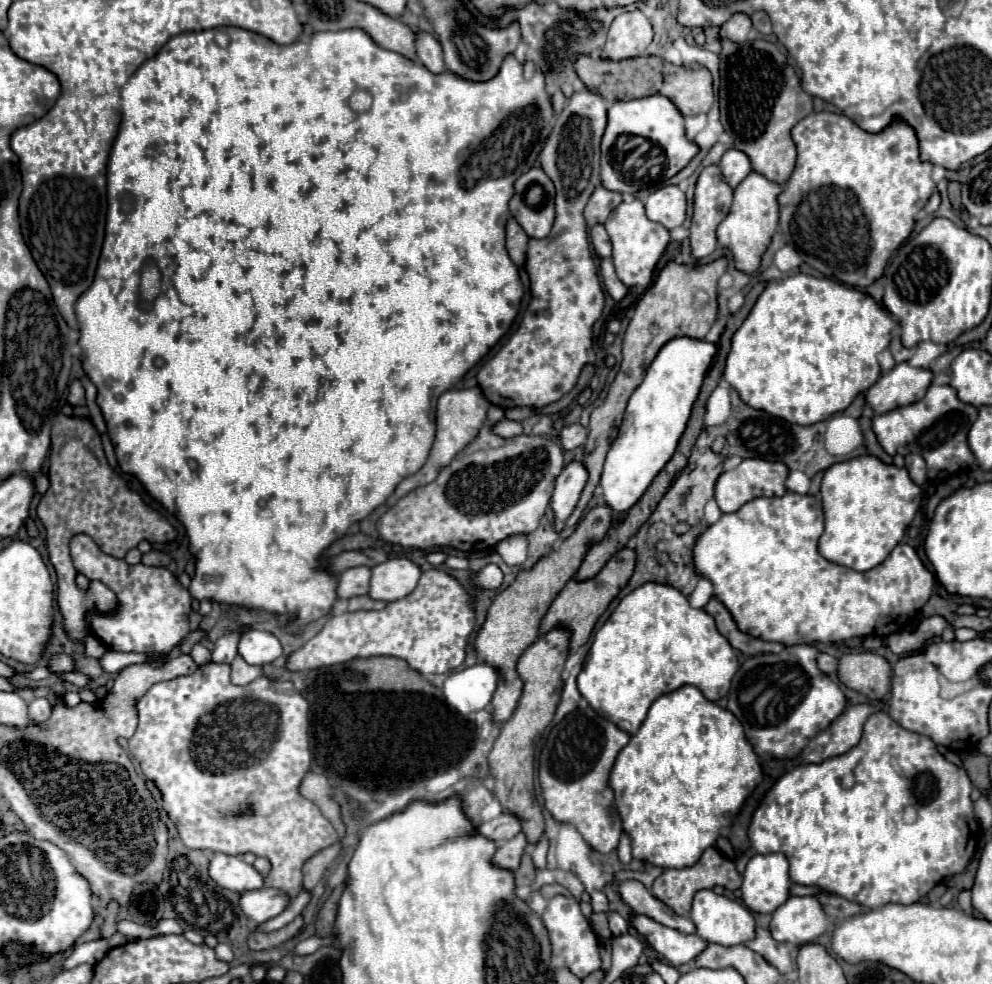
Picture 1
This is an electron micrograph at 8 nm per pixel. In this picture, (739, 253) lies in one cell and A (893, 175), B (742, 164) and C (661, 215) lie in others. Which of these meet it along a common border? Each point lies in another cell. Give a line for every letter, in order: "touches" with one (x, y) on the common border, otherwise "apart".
A: touches (778, 209)
B: touches (743, 179)
C: apart

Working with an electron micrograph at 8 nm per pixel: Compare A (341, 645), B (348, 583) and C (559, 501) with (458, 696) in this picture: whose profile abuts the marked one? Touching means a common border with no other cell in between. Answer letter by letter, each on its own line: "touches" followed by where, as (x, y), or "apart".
A: touches (450, 672)
B: apart
C: apart

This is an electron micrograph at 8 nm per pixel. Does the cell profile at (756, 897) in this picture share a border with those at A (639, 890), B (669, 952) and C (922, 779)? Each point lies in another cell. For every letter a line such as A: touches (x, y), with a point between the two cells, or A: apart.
A: apart
B: apart
C: touches (775, 852)

